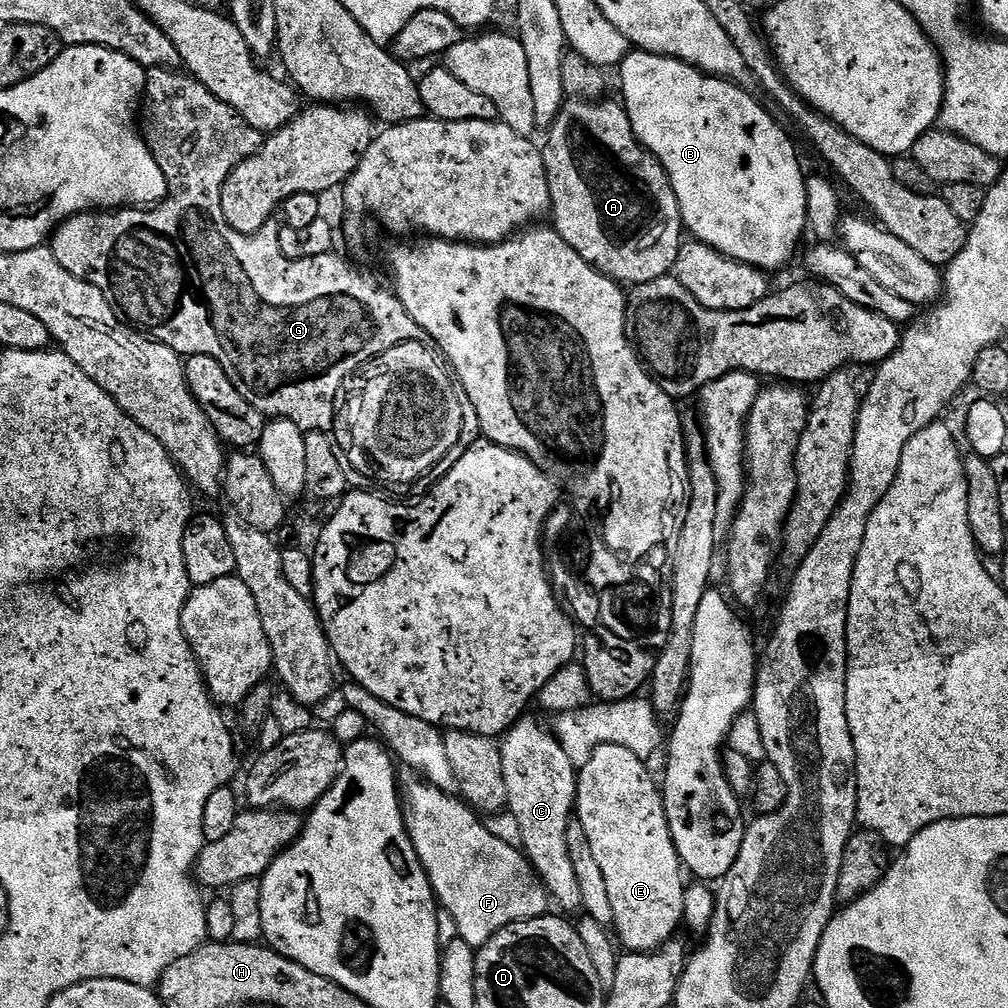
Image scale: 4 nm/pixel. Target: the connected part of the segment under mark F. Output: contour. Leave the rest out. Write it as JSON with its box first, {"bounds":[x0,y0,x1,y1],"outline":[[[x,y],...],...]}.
{"bounds":[398,771,549,950],"outline":[[[414,771],[402,772],[398,780],[403,785],[402,807],[408,837],[428,872],[439,907],[454,918],[460,938],[478,950],[498,930],[549,911],[548,890],[520,848],[506,846],[502,838],[496,838],[487,823],[451,791],[436,788],[418,778]]]}

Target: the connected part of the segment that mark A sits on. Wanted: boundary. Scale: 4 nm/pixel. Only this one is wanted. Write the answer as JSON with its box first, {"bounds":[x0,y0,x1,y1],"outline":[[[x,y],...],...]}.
{"bounds":[542,99,686,286],"outline":[[[565,99],[558,118],[547,129],[548,141],[542,144],[542,151],[552,203],[550,220],[562,242],[570,250],[578,250],[602,275],[624,286],[649,284],[675,269],[678,250],[686,236],[684,219],[662,162],[638,142],[623,103],[608,99]]]}

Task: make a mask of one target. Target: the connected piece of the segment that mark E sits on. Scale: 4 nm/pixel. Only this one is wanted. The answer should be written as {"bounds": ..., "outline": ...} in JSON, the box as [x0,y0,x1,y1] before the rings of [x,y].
{"bounds":[574,745,686,952],"outline":[[[601,745],[594,750],[590,762],[578,769],[576,777],[574,812],[582,830],[586,830],[590,850],[594,850],[594,858],[602,870],[602,878],[606,878],[606,894],[610,894],[610,910],[614,910],[612,924],[615,935],[630,952],[655,952],[677,935],[676,927],[680,928],[684,924],[686,872],[668,825],[664,797],[658,787],[657,777],[655,780],[647,767],[646,761],[626,746]]]}

